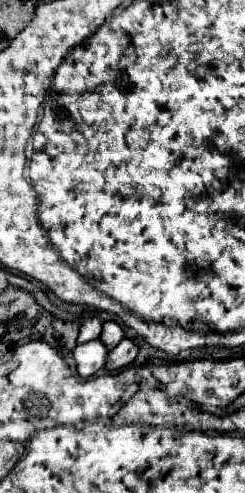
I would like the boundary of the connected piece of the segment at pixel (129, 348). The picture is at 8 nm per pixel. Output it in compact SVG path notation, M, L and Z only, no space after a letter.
M123 339L115 349L109 351L109 359L107 359L105 369L109 369L109 371L125 369L127 365L131 365L135 361L137 353L139 353L137 345L131 339Z

